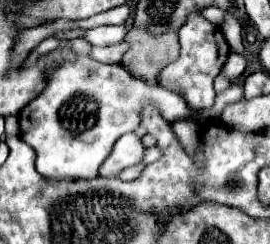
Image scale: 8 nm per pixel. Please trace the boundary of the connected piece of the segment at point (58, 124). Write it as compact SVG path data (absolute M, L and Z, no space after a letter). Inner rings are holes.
M78 56L74 64L60 64L50 74L50 84L19 113L20 136L36 152L36 170L46 178L96 178L104 158L112 152L114 142L138 128L142 100L150 100L168 122L191 119L199 122L220 120L226 104L242 100L240 80L232 82L215 98L211 109L194 114L184 100L162 88L150 86L144 80L132 78L120 64L102 64L92 58ZM100 108L100 122L98 122Z

